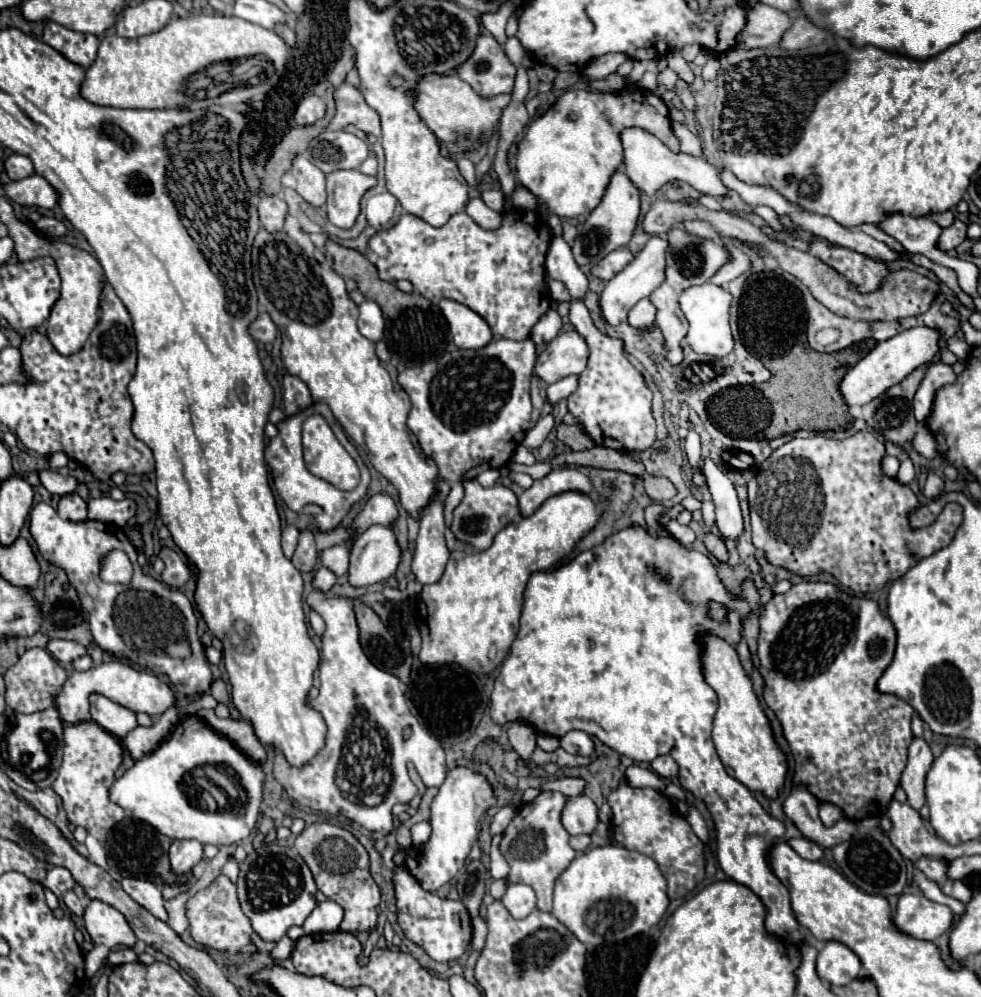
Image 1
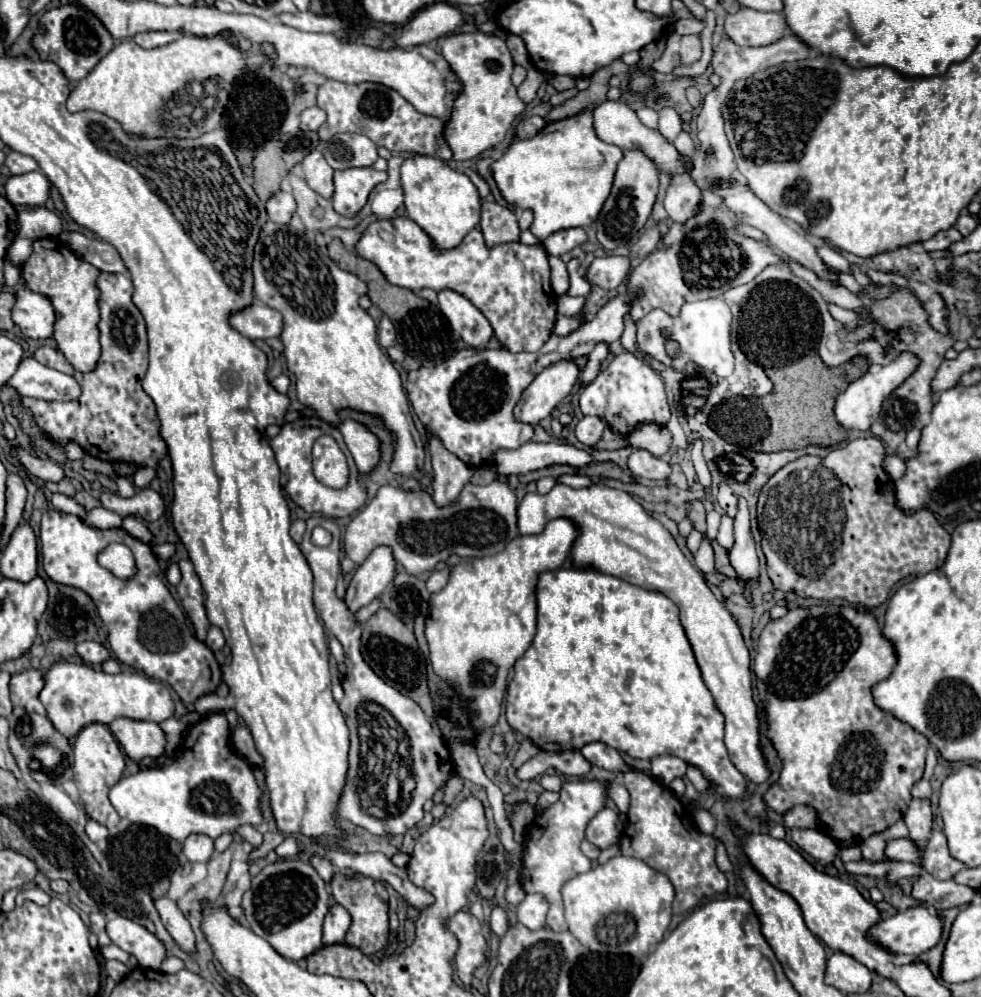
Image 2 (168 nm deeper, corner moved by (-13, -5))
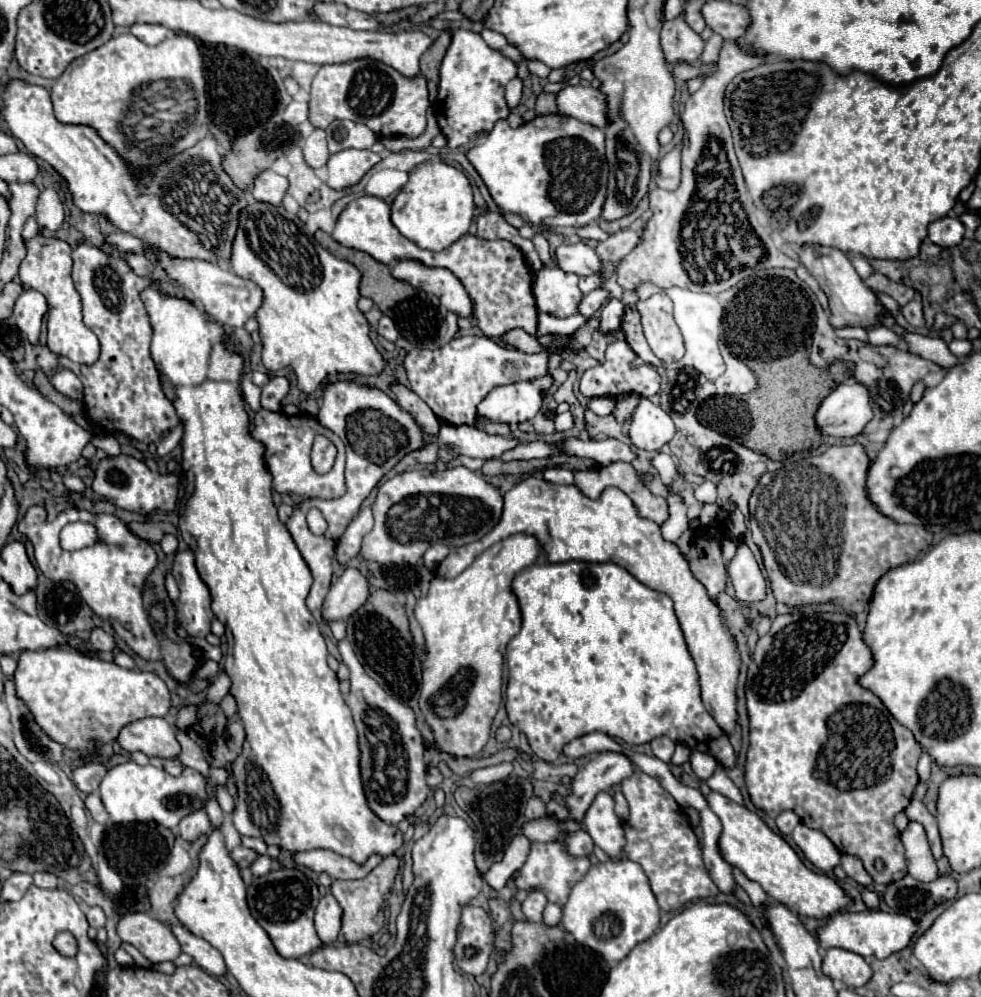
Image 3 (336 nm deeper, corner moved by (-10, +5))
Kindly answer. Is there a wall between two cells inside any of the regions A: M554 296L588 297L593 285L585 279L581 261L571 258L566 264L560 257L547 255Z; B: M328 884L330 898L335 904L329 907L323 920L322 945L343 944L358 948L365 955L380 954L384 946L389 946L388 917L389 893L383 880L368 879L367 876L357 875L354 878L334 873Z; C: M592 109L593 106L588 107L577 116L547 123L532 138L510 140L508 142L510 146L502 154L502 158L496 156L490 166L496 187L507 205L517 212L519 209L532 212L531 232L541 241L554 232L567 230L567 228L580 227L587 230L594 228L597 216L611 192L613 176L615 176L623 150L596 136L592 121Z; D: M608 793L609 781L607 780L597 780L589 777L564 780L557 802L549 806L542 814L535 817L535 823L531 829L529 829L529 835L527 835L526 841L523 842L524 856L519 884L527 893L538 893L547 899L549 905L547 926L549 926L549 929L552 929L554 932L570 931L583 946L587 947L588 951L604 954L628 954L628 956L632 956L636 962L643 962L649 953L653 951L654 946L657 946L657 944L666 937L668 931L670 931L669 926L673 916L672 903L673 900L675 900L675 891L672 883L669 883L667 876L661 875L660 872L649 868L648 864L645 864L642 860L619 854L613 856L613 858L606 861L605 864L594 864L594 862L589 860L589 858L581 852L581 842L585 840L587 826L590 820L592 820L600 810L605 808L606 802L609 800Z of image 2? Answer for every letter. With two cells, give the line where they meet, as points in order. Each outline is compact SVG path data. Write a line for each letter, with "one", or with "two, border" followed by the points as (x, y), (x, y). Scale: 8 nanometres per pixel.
A: two, border (567, 264), (568, 286), (565, 291), (566, 294)
B: two, border (335, 903), (339, 903), (351, 918), (345, 933), (345, 942)
C: one
D: two, border (594, 864), (588, 871), (571, 877), (560, 890), (564, 907), (564, 918), (569, 930)

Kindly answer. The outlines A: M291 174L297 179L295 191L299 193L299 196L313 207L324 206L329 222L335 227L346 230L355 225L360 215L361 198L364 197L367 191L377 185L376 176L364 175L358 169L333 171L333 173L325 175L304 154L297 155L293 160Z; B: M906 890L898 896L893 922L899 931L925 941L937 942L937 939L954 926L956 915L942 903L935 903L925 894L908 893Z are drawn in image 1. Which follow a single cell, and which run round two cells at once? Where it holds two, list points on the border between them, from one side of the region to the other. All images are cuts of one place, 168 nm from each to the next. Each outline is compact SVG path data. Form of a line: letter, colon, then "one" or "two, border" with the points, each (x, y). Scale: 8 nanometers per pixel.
A: two, border (326, 175), (326, 198), (324, 205)
B: one

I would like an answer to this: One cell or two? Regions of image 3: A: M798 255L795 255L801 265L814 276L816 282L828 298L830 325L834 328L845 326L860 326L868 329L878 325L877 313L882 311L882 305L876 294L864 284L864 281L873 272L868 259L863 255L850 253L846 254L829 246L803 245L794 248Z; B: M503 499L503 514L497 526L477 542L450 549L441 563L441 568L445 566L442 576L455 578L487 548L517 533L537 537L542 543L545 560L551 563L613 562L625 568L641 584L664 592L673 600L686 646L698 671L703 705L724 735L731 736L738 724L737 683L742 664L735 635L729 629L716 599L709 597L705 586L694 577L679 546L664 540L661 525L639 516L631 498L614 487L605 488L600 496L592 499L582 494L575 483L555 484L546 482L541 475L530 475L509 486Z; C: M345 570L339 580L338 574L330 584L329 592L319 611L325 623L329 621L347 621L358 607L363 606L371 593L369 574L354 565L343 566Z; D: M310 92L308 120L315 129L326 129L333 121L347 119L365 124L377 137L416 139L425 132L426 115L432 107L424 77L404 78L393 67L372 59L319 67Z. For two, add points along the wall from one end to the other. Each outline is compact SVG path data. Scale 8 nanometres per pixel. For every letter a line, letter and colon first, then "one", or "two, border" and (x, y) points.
A: two, border (848, 254), (847, 259), (863, 281)
B: one
C: one
D: one

